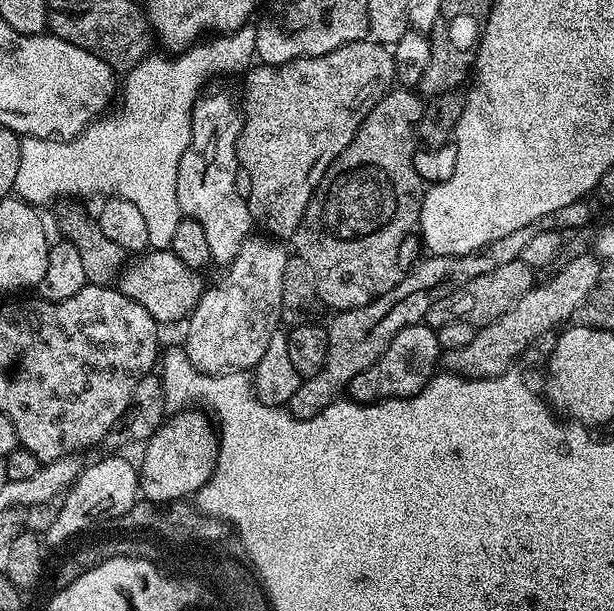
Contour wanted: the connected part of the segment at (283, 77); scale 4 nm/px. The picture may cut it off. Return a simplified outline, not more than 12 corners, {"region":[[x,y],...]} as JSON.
{"region":[[371,38],[244,80],[248,209],[292,238],[397,83]]}

